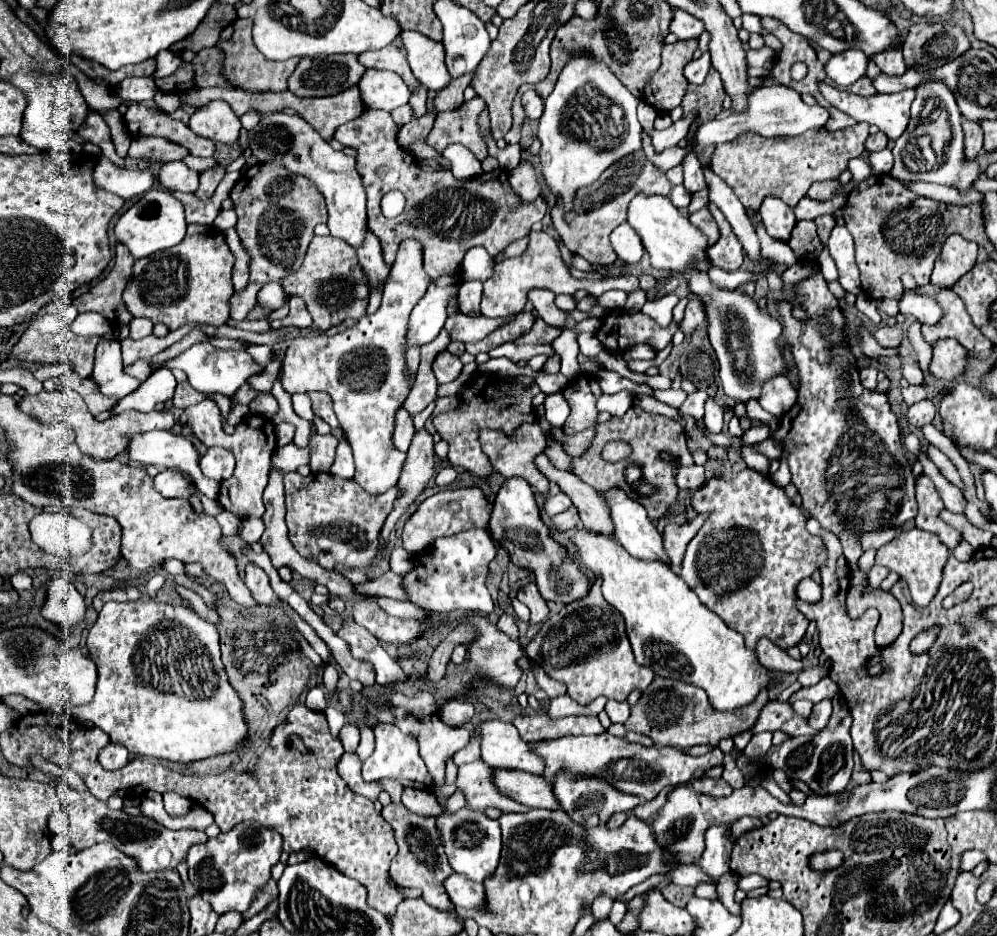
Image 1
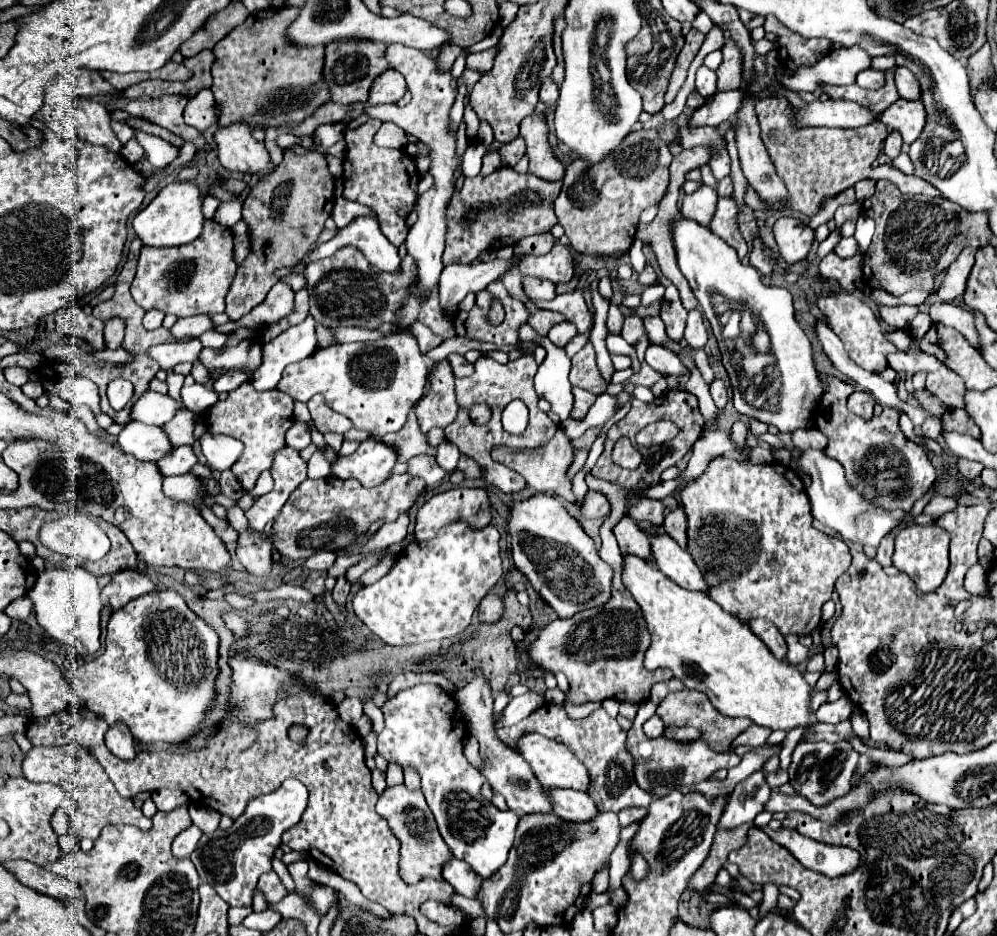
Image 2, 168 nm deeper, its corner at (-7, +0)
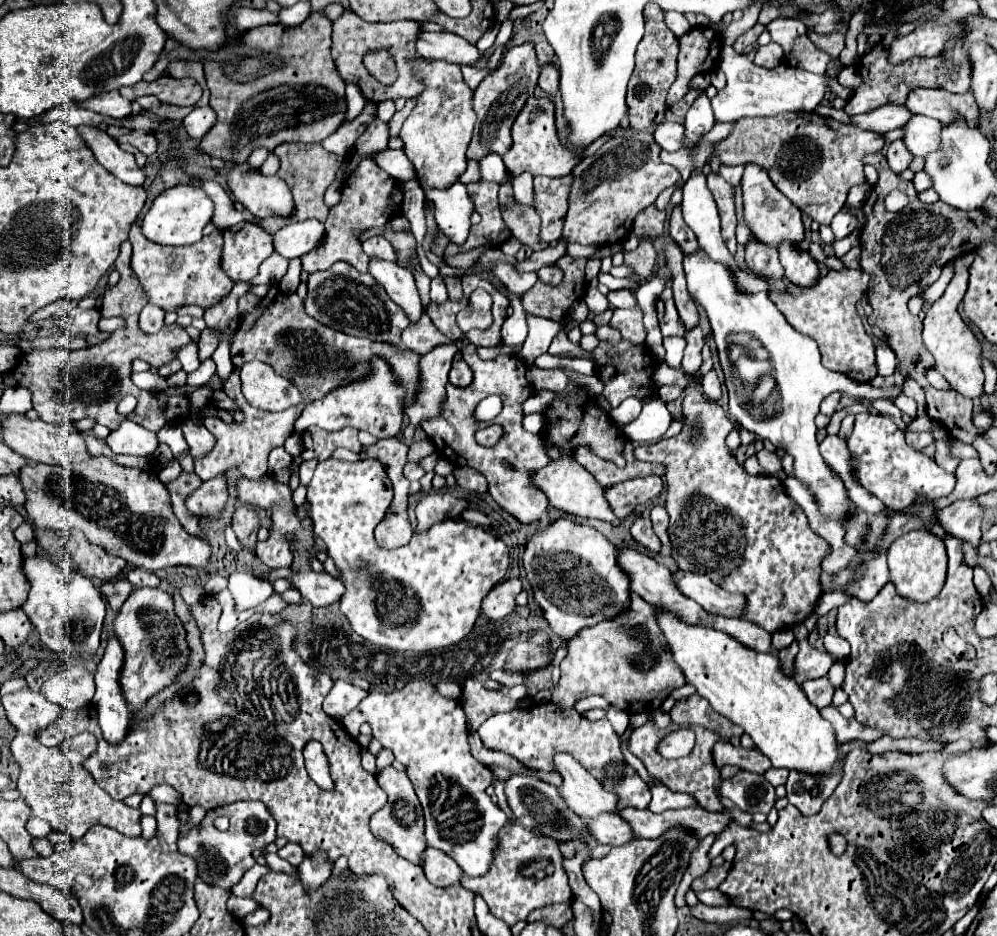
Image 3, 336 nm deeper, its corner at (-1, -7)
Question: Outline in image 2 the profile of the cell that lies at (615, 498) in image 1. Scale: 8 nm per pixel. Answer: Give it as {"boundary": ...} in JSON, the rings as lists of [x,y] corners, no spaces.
{"boundary":[[[649,536],[649,540],[653,550],[653,562],[665,576],[669,576],[673,582],[687,590],[709,592],[709,584],[705,582],[703,572],[693,562],[691,554],[679,548],[679,544],[671,536]]]}

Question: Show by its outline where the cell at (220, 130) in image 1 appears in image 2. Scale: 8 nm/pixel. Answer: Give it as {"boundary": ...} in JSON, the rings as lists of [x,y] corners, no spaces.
{"boundary":[[[245,124],[219,128],[215,140],[219,146],[219,162],[229,172],[255,174],[259,180],[263,180],[277,168],[271,162],[267,148],[251,136],[249,126]]]}

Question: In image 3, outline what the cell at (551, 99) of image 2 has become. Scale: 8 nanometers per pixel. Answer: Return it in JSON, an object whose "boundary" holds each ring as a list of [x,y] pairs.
{"boundary":[[[543,65],[541,67],[539,87],[549,97],[553,97],[557,93],[557,89],[559,89],[559,69],[555,65]]]}

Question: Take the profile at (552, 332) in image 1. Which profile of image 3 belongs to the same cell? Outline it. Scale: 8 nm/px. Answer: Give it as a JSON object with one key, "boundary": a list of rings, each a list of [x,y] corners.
{"boundary":[[[561,257],[557,265],[563,269],[565,279],[563,285],[551,287],[541,281],[533,285],[523,297],[523,309],[529,315],[545,317],[551,321],[563,321],[569,313],[569,307],[573,301],[583,295],[583,283],[585,283],[585,263],[587,259],[573,259],[573,257]]]}

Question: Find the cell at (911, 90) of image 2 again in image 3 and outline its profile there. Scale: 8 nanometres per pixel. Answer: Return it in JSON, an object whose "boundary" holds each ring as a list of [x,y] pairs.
{"boundary":[[[913,89],[907,95],[905,107],[911,113],[921,113],[945,123],[951,123],[953,113],[959,111],[969,125],[977,125],[977,105],[971,93],[947,95],[943,89]]]}

